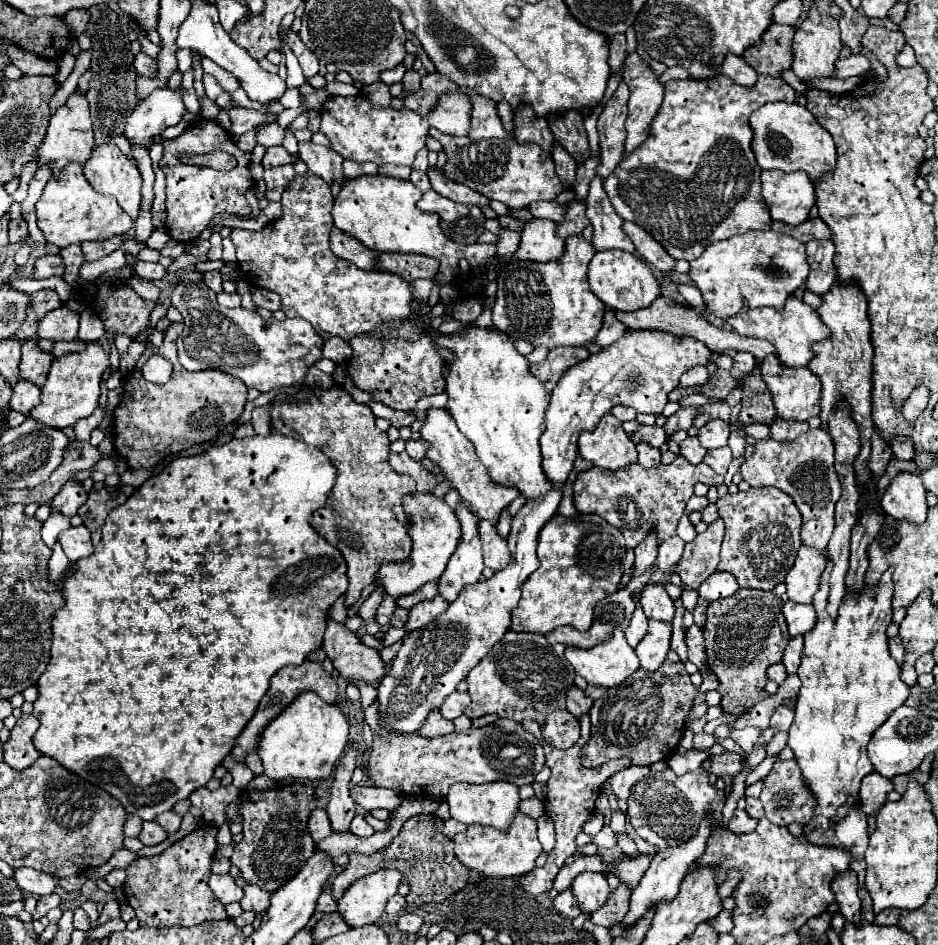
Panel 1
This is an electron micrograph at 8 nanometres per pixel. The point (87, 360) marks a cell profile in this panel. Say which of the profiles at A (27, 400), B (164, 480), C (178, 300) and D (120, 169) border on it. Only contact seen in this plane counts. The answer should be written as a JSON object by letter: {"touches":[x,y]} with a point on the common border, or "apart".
{"A":{"touches":[36,404]},"B":"apart","C":"apart","D":"apart"}

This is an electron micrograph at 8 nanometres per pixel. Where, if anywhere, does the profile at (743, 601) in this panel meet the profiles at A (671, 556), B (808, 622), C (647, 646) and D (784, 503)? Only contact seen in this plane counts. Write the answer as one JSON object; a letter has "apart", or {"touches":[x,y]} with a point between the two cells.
{"A":"apart","B":{"touches":[785,620]},"C":"apart","D":{"touches":[755,588]}}

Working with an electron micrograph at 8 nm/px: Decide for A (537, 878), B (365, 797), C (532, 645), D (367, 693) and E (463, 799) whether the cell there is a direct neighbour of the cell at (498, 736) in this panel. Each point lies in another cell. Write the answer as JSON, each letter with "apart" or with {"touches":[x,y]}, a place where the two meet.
{"A":{"touches":[544,752]},"B":{"touches":[389,789]},"C":{"touches":[511,719]},"D":{"touches":[370,704]},"E":{"touches":[480,783]}}

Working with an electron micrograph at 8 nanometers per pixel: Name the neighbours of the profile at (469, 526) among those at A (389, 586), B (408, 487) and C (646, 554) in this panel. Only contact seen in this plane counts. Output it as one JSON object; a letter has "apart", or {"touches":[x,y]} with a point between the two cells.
{"A":{"touches":[456,546]},"B":"apart","C":"apart"}

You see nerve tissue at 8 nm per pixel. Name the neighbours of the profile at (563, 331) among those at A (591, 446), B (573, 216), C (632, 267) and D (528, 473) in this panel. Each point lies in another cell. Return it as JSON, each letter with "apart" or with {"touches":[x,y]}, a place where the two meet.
{"A":"apart","B":{"touches":[571,235]},"C":{"touches":[589,283]},"D":{"touches":[505,332]}}

